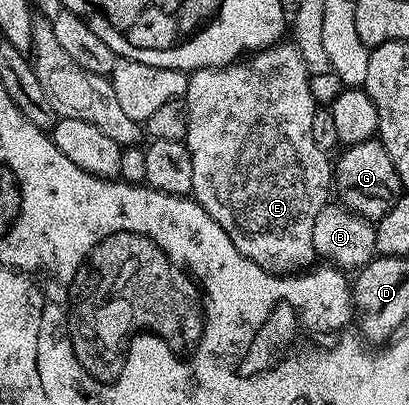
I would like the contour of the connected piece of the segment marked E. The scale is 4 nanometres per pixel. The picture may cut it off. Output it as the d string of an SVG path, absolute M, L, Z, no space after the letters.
M280 40L250 56L244 57L237 62L230 62L228 66L214 66L204 70L194 71L193 76L187 79L187 93L185 101L187 104L187 115L189 116L189 128L185 139L189 148L189 156L193 160L193 188L191 194L195 201L225 228L225 236L253 264L265 268L274 274L294 274L310 267L316 261L315 245L313 244L313 224L317 224L317 216L321 208L328 205L327 189L333 186L333 162L328 151L317 148L313 141L313 116L317 109L315 94L311 91L313 75L307 69L305 60L301 60L301 52L295 47L294 41Z

